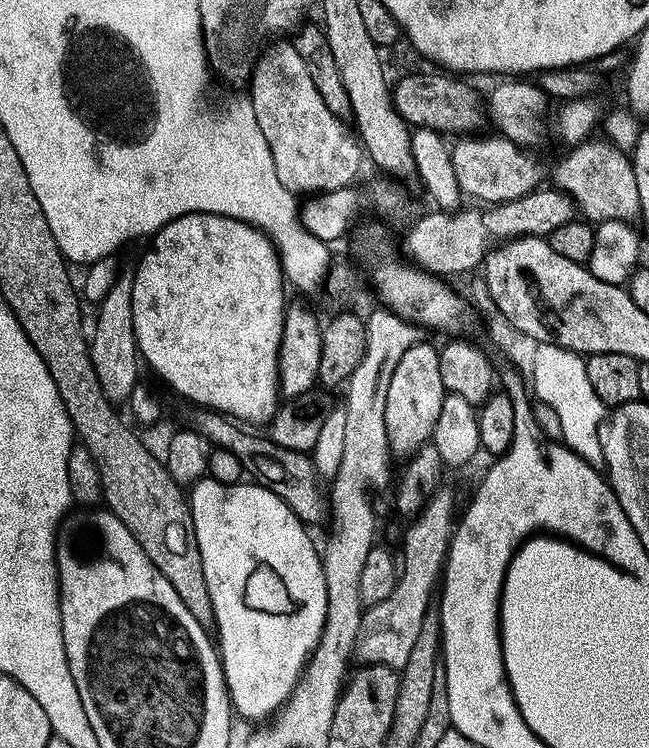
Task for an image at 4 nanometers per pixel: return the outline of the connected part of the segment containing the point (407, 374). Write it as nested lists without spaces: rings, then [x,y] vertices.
[[[407,358],[399,362],[392,373],[390,386],[386,390],[386,434],[388,447],[398,457],[411,457],[423,444],[432,439],[435,422],[446,393],[442,382],[439,359],[413,360]]]

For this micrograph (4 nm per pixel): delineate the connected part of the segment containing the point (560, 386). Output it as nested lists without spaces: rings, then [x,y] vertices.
[[[546,343],[536,356],[536,381],[530,384],[530,388],[537,401],[548,403],[558,412],[563,443],[589,464],[599,465],[602,460],[600,429],[606,416],[606,406],[590,382],[585,357],[554,343]]]

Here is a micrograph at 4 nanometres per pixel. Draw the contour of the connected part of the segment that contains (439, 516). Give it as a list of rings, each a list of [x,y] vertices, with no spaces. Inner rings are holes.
[[[440,486],[436,488],[436,490],[427,497],[426,503],[424,507],[421,509],[419,515],[416,516],[415,519],[413,519],[411,523],[409,523],[407,526],[409,526],[408,533],[406,533],[404,536],[404,564],[402,560],[402,567],[399,569],[399,572],[398,572],[396,588],[382,602],[378,602],[377,604],[371,605],[371,607],[369,607],[367,611],[363,613],[363,625],[360,629],[360,635],[359,635],[359,641],[358,641],[358,656],[360,654],[361,658],[364,659],[361,661],[363,661],[365,665],[386,664],[388,665],[389,668],[395,668],[397,670],[403,670],[404,667],[406,666],[406,658],[410,657],[410,650],[413,649],[414,644],[416,643],[416,641],[418,641],[418,636],[422,631],[422,620],[424,617],[426,617],[426,612],[428,611],[430,607],[430,603],[433,601],[433,598],[434,598],[434,592],[432,596],[432,587],[434,587],[435,584],[437,587],[438,581],[441,579],[442,569],[446,563],[446,557],[448,555],[448,546],[452,542],[452,533],[454,531],[454,516],[452,520],[451,490],[446,488],[446,486]]]

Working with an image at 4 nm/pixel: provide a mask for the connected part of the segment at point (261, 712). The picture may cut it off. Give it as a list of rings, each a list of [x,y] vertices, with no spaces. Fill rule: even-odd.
[[[201,478],[191,485],[190,505],[202,569],[213,604],[214,632],[220,635],[218,655],[228,699],[239,719],[241,716],[244,720],[267,721],[267,716],[275,717],[288,703],[324,632],[328,591],[318,544],[316,548],[304,521],[297,518],[278,494],[255,482],[223,484]]]

